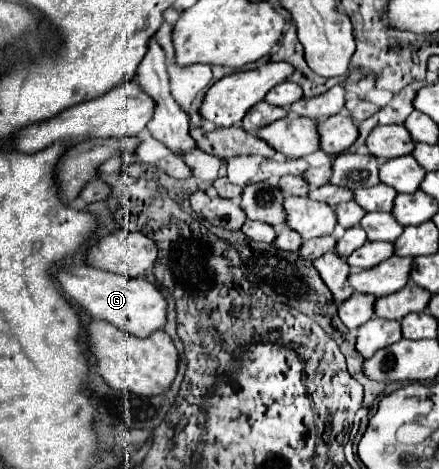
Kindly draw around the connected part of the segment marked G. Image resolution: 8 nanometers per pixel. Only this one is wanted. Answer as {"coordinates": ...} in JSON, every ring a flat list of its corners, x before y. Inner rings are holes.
{"coordinates":[[76,264,70,268,62,268,58,272,58,282,66,298,80,304,92,318,106,320,136,338,148,338,150,334,166,326,168,300,158,290,158,286,146,280,144,276,124,278,124,276,114,276,112,272,102,272,88,264]]}

